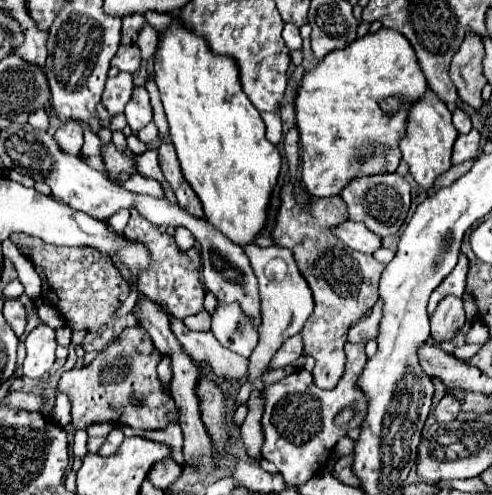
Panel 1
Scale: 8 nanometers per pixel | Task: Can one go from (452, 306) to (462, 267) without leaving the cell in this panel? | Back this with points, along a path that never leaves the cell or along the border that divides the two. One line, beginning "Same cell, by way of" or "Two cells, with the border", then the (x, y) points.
Two cells, with the border (429, 316), (434, 314), (434, 311), (438, 308), (438, 303), (444, 297), (454, 294), (456, 297), (462, 298)

